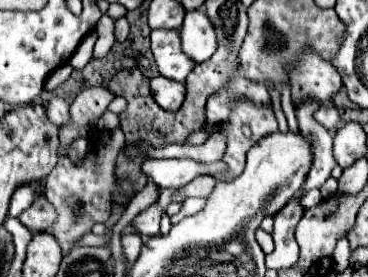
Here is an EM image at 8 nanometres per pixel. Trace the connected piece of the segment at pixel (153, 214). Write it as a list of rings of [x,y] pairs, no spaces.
[[[154,203],[154,205],[150,205],[146,211],[142,211],[142,213],[132,221],[132,225],[138,227],[138,231],[140,231],[142,235],[148,235],[148,237],[158,235],[158,233],[160,233],[160,215],[162,215],[162,207],[160,207],[158,203]]]

